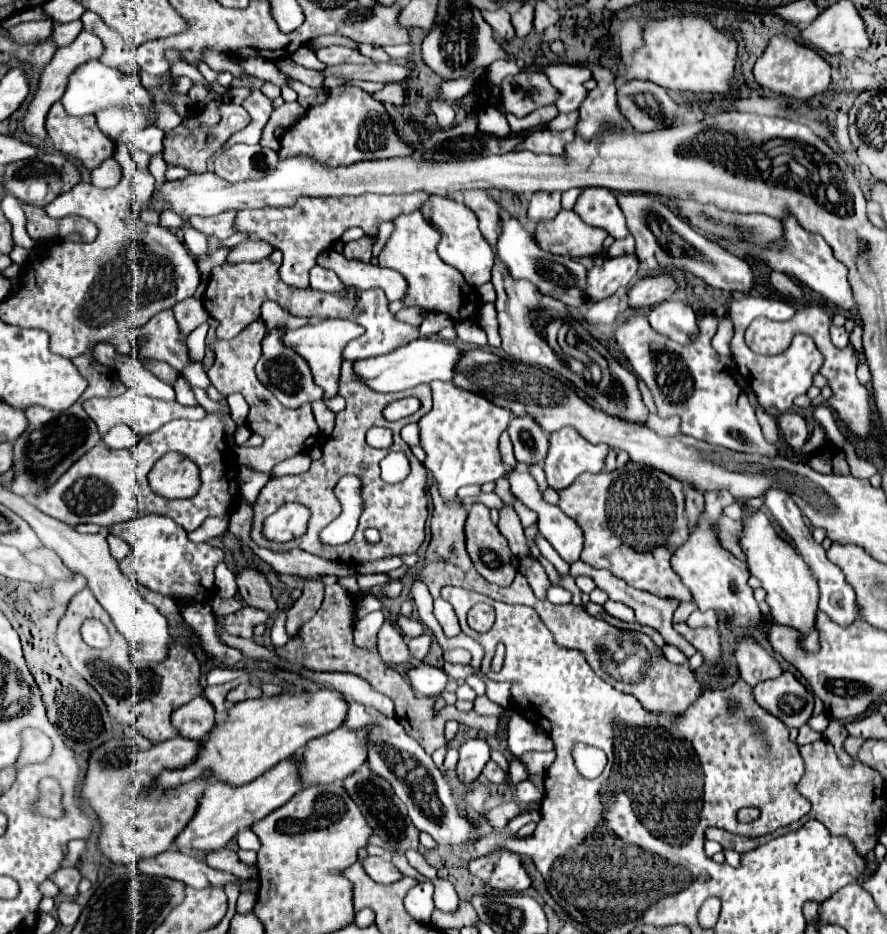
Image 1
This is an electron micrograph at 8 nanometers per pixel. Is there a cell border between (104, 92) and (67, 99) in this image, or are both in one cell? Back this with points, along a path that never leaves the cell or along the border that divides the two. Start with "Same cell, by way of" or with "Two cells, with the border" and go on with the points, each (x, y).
Same cell, by way of (86, 95)

